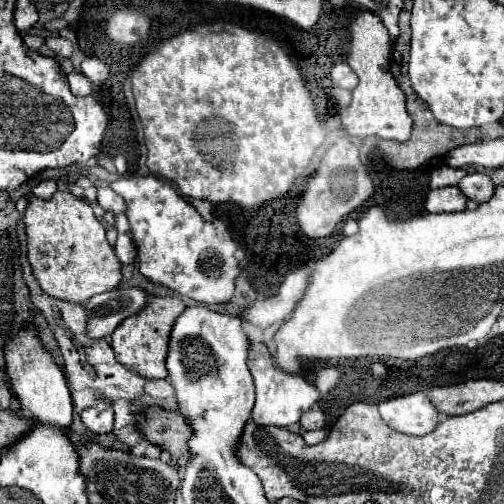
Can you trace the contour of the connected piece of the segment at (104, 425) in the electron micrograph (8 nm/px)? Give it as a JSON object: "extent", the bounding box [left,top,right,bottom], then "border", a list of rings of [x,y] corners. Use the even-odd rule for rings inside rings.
{"extent":[82,403,114,433],"border":[[[108,403],[108,407],[104,411],[96,409],[96,407],[88,407],[82,411],[82,423],[88,427],[88,431],[92,433],[110,433],[112,431],[112,423],[114,423],[114,411]]]}

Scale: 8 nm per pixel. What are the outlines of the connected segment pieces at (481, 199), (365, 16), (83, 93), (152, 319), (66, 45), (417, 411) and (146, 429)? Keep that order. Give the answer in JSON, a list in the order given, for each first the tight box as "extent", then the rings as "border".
[{"extent":[458,173,494,203],"border":[[[472,173],[466,175],[462,179],[462,183],[458,183],[460,191],[464,191],[464,195],[476,203],[486,203],[492,195],[494,195],[494,183],[486,173]]]},{"extent":[340,11,412,143],"border":[[[364,11],[354,19],[350,33],[352,33],[352,49],[348,55],[348,65],[360,77],[360,83],[352,91],[352,103],[344,107],[340,113],[342,129],[346,131],[346,135],[356,139],[380,137],[400,143],[408,141],[412,135],[412,117],[406,111],[406,95],[402,95],[400,85],[390,73],[392,43],[386,27],[382,27],[378,15]]]},{"extent":[68,73,94,97],"border":[[[70,73],[68,83],[70,83],[70,89],[76,97],[88,97],[94,93],[94,85],[82,73]]]},{"extent":[112,295,186,379],"border":[[[150,295],[146,305],[126,317],[116,331],[112,333],[112,349],[116,353],[116,359],[124,365],[124,367],[140,367],[136,369],[138,375],[146,377],[146,379],[164,379],[166,377],[166,367],[164,367],[164,359],[168,353],[168,339],[170,339],[170,331],[172,325],[176,321],[176,317],[186,309],[184,301],[178,297],[156,297]]]},{"extent":[46,37,72,57],"border":[[[48,37],[46,39],[46,45],[56,53],[56,55],[62,55],[62,57],[70,57],[72,55],[72,43],[64,37]]]},{"extent":[380,391,444,435],"border":[[[426,391],[402,395],[396,399],[382,401],[380,405],[382,419],[396,431],[406,435],[428,435],[432,433],[444,415],[434,409]]]},{"extent":[138,407,190,463],"border":[[[154,407],[146,413],[146,425],[138,425],[138,431],[142,431],[150,443],[168,449],[174,463],[180,457],[188,459],[186,439],[190,437],[190,427],[186,427],[178,411],[164,411]]]}]

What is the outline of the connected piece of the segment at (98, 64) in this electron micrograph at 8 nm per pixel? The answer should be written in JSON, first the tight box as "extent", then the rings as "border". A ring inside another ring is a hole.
{"extent":[82,57,108,83],"border":[[[88,57],[82,63],[82,73],[92,81],[92,83],[102,83],[108,77],[108,65],[98,59],[98,57]]]}

